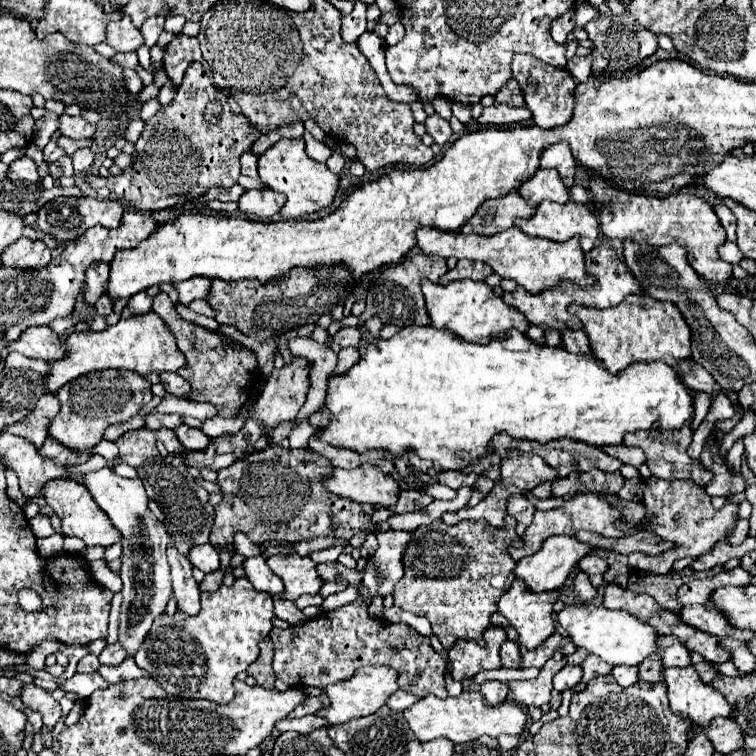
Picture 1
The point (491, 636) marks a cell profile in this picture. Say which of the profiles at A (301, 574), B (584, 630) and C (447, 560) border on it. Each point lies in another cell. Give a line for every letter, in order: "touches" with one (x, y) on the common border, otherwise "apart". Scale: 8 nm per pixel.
A: apart
B: apart
C: touches (472, 640)

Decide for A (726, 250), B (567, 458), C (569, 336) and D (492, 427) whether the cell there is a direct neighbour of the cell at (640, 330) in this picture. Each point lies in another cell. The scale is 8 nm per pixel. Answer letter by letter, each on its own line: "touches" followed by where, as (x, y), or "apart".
A: apart
B: apart
C: touches (587, 340)
D: touches (630, 363)

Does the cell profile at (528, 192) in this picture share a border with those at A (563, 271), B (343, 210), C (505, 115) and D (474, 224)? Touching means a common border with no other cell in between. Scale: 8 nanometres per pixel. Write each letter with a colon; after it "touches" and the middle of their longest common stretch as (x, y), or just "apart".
A: apart
B: touches (528, 177)
C: apart
D: touches (524, 199)

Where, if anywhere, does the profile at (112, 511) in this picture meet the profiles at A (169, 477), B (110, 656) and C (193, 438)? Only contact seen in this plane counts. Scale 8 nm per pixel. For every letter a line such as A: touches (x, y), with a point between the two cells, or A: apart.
A: touches (144, 487)
B: touches (123, 647)
C: apart

